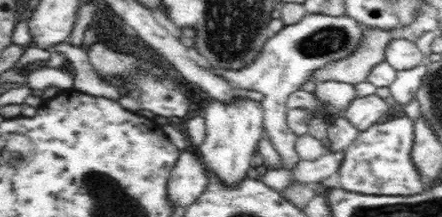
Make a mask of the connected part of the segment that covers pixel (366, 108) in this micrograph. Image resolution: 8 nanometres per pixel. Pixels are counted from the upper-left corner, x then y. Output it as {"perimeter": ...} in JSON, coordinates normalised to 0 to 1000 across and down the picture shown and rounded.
{"perimeter":[[[851,433],[808,447],[794,470],[778,535],[801,585],[808,585],[819,608],[848,567],[882,548],[882,530],[878,530],[882,498],[885,488]]]}

